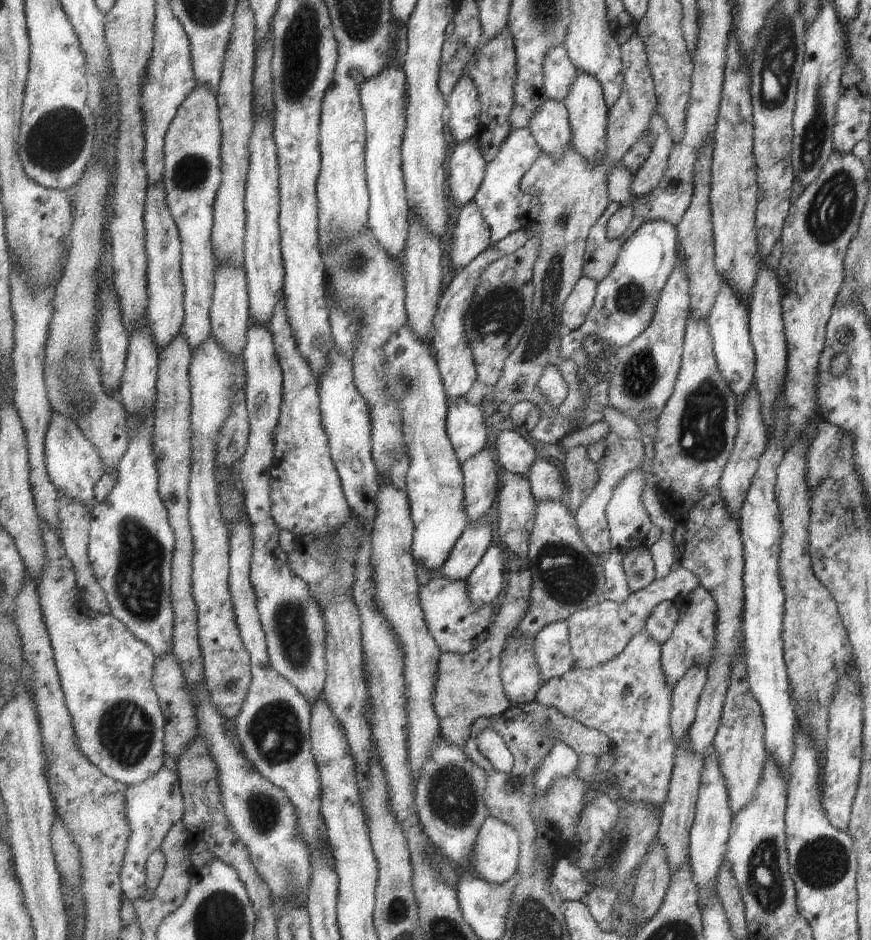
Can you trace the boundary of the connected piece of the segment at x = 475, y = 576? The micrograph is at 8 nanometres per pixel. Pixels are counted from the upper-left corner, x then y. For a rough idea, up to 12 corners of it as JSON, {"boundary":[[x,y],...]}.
{"boundary":[[492,544],[468,578],[472,601],[490,605],[505,588],[507,551]]}

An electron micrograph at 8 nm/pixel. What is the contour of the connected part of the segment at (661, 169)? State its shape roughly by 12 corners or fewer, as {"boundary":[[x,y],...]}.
{"boundary":[[658,112],[649,132],[652,155],[634,174],[633,192],[647,196],[668,170],[674,138]]}

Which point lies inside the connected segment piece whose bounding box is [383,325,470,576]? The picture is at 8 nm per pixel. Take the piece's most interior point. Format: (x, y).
(436, 492)

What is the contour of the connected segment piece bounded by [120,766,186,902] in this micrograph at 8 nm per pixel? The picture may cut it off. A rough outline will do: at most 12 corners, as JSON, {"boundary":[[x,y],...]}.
{"boundary":[[165,766],[128,787],[132,838],[123,897],[141,901],[146,866],[185,809],[179,775]]}

